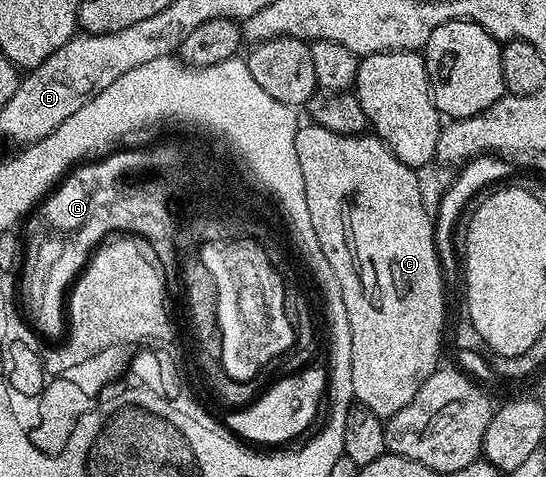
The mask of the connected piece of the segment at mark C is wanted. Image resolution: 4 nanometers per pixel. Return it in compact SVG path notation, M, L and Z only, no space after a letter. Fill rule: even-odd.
M312 123L300 126L295 135L295 159L299 159L299 171L303 171L303 191L307 191L307 211L311 215L311 223L315 226L315 235L319 239L319 247L323 247L323 255L327 255L327 263L331 263L331 271L335 271L335 279L339 279L339 291L343 295L343 307L347 307L347 323L351 327L351 375L348 384L353 384L351 393L362 406L369 409L380 419L395 415L395 411L403 411L411 399L415 399L415 391L423 387L423 383L437 368L441 357L441 328L445 325L445 286L447 281L442 274L441 261L437 257L436 239L434 237L434 218L425 210L425 201L421 198L421 185L417 182L418 174L409 165L404 165L391 152L380 137L376 135L339 135L335 131L327 131L327 127L319 127Z

